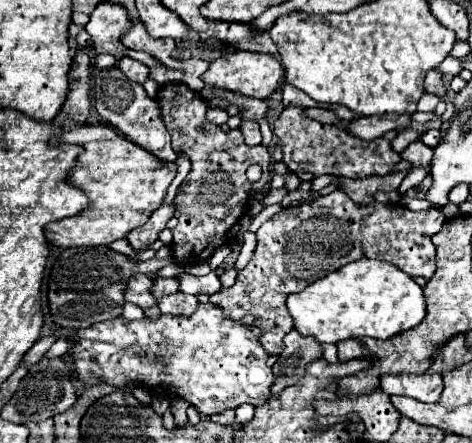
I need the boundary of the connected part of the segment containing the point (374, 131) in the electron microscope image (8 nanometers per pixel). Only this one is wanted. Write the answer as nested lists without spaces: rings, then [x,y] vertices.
[[[362,116],[352,120],[346,132],[362,140],[374,140],[388,130],[398,130],[406,126],[410,126],[410,116]]]

